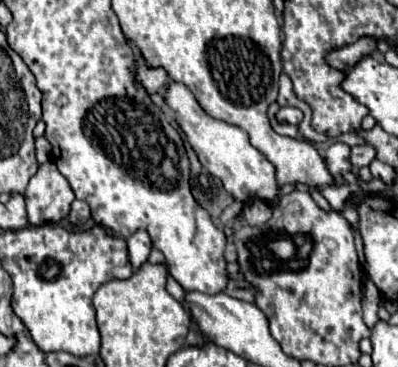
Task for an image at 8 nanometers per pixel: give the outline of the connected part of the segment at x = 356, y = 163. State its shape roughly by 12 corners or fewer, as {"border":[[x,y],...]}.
{"border":[[371,145],[351,147],[353,169],[369,165],[377,151]]}

